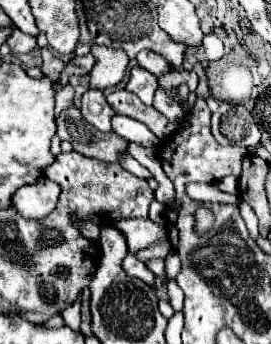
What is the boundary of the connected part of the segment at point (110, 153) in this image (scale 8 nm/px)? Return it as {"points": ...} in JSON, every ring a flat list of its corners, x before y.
{"points":[[68,107,56,117,58,137,62,141,70,141,74,151,86,157,102,159,108,163,118,161,118,153,126,151,126,141,116,133,104,135,94,125,90,125,78,107]]}

